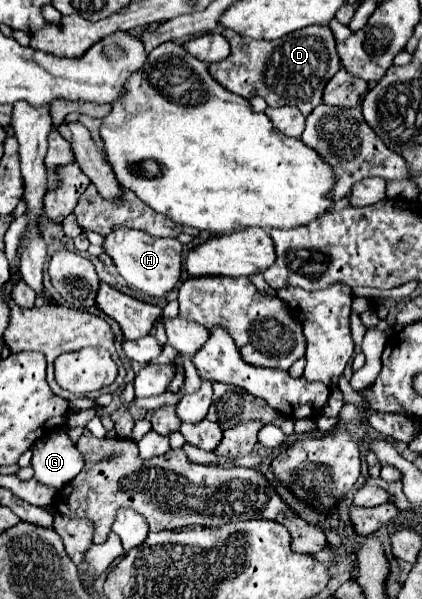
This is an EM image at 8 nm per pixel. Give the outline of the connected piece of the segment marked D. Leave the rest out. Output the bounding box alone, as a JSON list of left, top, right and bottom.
[208,26,340,116]

